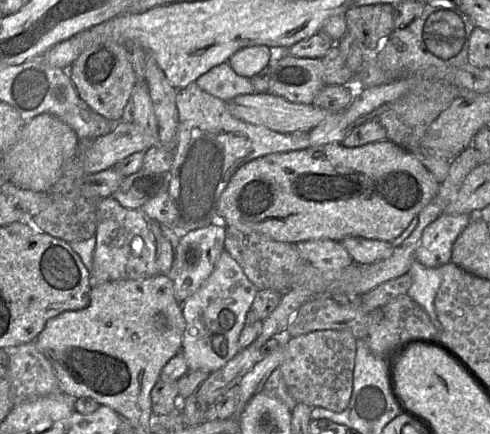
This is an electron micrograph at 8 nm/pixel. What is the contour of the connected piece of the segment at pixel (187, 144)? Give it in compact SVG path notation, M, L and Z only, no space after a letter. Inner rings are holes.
M229 63L213 67L196 83L177 91L178 144L169 171L169 193L179 210L180 223L176 230L159 224L174 251L181 235L219 222L219 198L238 168L268 154L303 150L310 146L309 132L284 134L235 118L226 99L231 101L239 95L253 93L251 80L237 74Z

